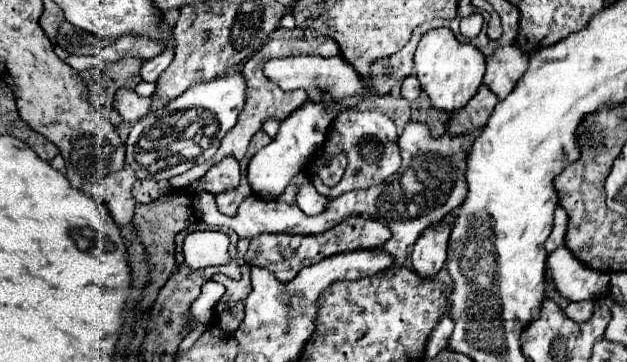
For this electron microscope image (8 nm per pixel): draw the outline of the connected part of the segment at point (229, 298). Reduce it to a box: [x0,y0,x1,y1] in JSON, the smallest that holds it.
[212,261,250,333]

